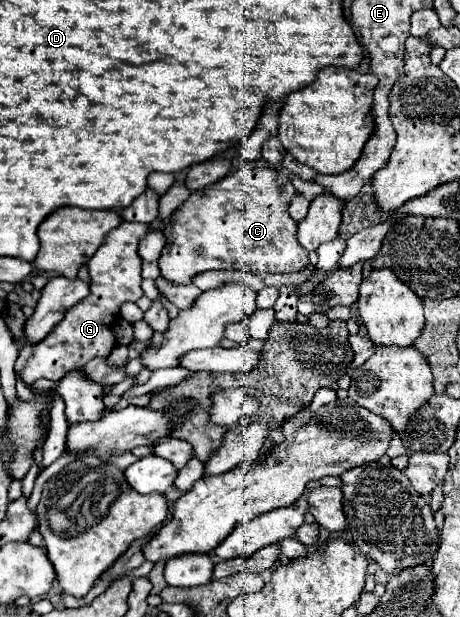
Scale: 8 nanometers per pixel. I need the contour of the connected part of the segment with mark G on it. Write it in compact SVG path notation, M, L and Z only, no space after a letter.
M121 222L117 230L109 232L105 244L93 254L87 262L90 276L90 294L77 302L77 306L69 308L65 318L53 328L53 332L33 346L33 356L27 360L21 370L21 378L29 384L39 378L59 380L73 368L81 368L89 360L97 356L107 356L115 348L113 322L119 316L119 308L123 302L139 300L143 296L141 290L141 258L137 254L139 240L147 234L147 224L139 222Z

